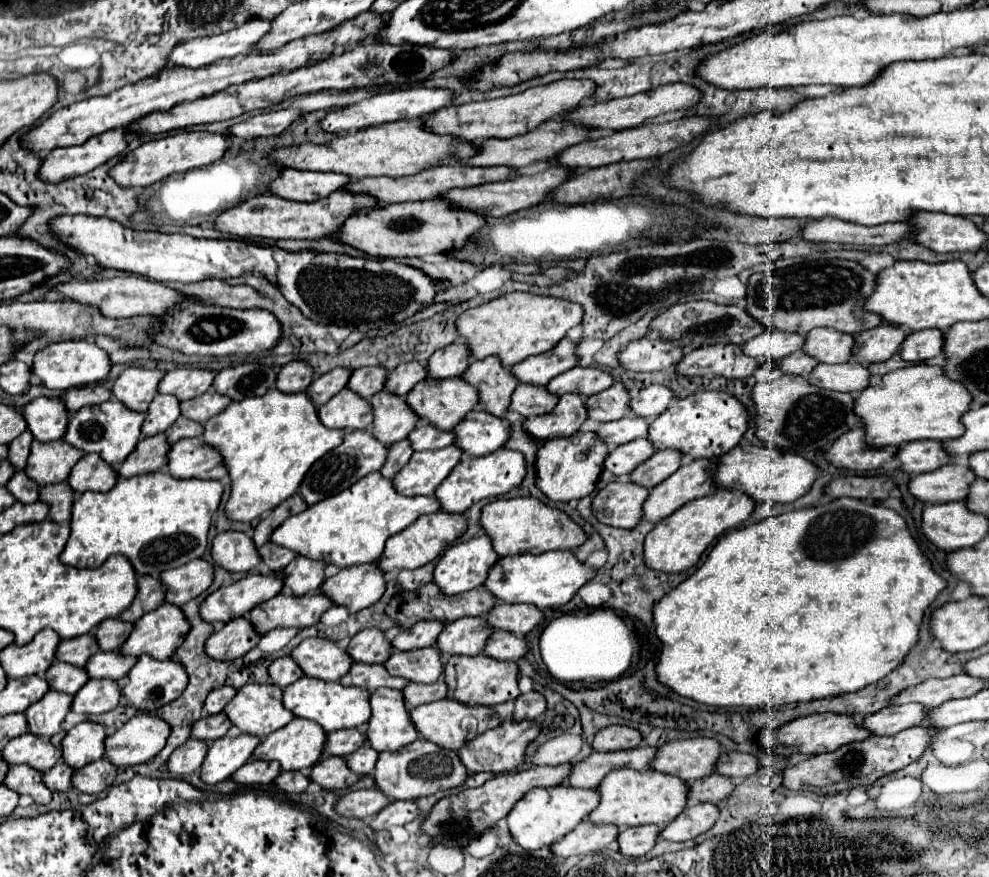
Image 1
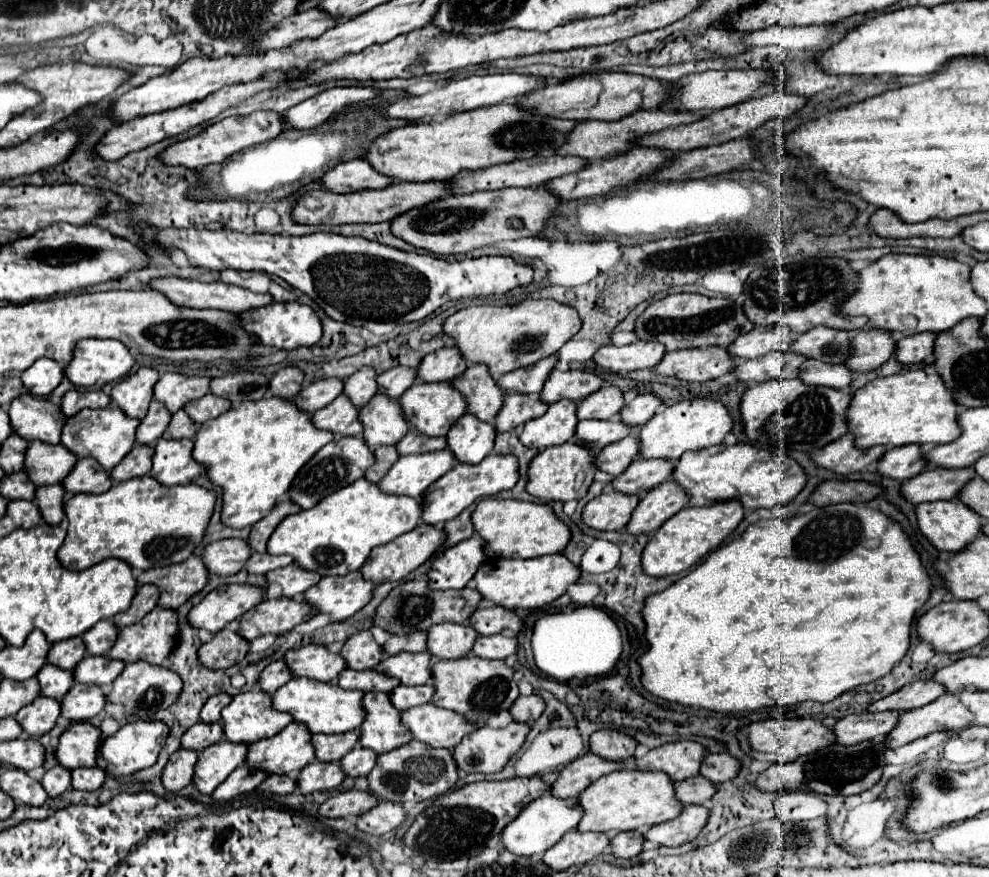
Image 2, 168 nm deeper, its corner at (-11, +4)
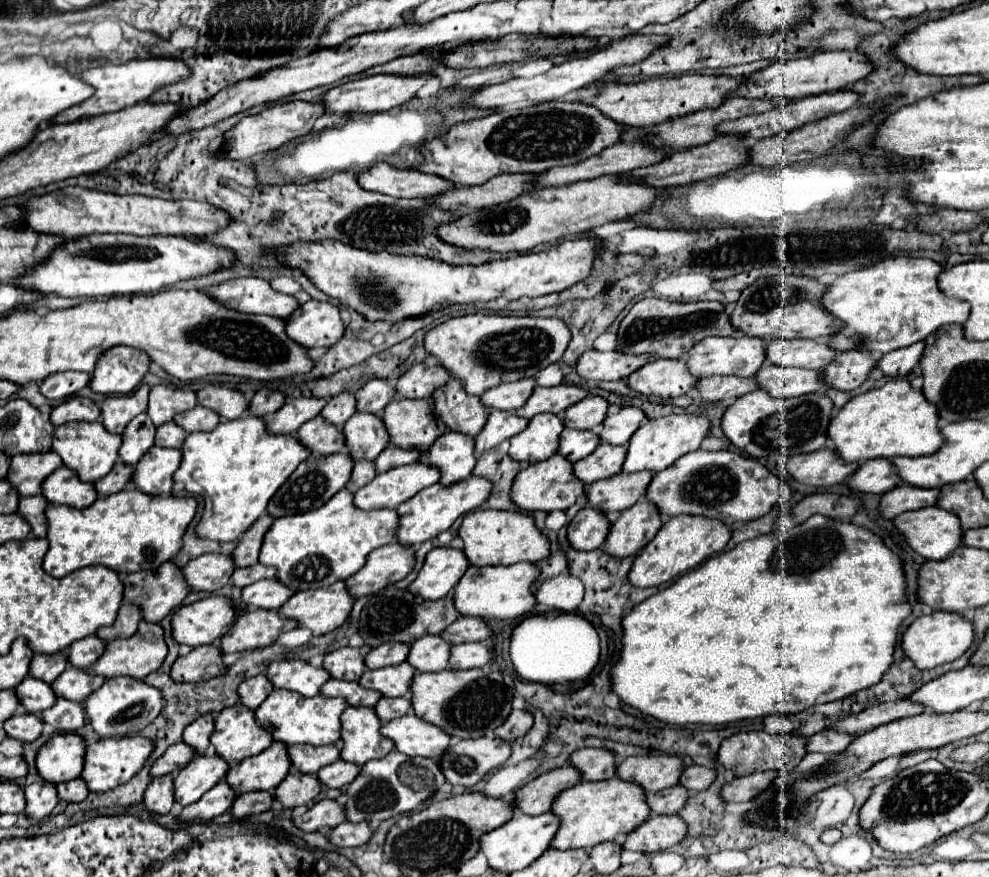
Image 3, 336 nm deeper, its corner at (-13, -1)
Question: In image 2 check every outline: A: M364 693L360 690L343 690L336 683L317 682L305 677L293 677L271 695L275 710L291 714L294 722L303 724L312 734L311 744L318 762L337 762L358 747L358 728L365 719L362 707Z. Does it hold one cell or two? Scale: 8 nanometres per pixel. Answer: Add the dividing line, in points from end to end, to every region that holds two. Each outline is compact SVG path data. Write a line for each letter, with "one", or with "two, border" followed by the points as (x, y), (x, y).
A: two, border (357, 731), (351, 730), (330, 734), (315, 733), (312, 735)

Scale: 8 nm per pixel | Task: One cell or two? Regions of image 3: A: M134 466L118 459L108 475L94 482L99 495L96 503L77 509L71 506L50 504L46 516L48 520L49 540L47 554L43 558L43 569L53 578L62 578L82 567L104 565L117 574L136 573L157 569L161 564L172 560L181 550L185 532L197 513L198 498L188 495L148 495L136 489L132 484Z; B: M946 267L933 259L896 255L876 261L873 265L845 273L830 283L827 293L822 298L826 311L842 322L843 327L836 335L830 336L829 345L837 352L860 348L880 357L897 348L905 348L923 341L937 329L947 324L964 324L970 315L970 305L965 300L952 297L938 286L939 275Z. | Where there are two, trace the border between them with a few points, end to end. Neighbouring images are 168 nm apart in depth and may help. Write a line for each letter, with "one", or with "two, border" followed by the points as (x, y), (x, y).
A: two, border (132, 485), (115, 492), (99, 497)
B: one

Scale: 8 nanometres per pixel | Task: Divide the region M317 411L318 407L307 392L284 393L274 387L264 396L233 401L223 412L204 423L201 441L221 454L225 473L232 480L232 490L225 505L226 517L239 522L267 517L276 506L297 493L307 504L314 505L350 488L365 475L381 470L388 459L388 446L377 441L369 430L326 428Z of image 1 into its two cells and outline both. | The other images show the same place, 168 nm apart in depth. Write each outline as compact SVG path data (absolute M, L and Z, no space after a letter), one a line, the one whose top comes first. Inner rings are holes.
M274 387L264 396L233 401L223 412L215 414L204 423L201 441L221 454L225 473L232 480L232 490L225 505L226 517L239 522L267 517L276 506L298 493L300 483L304 481L306 473L316 460L340 446L345 431L326 428L317 411L318 407L308 397L307 392L284 393Z
M347 430L340 446L331 452L327 452L324 457L319 458L312 464L308 473L306 473L304 481L300 483L298 494L309 505L317 504L320 500L334 496L339 492L353 486L355 482L364 478L371 472L380 471L381 467L388 459L389 447L383 442L377 441L369 430Z

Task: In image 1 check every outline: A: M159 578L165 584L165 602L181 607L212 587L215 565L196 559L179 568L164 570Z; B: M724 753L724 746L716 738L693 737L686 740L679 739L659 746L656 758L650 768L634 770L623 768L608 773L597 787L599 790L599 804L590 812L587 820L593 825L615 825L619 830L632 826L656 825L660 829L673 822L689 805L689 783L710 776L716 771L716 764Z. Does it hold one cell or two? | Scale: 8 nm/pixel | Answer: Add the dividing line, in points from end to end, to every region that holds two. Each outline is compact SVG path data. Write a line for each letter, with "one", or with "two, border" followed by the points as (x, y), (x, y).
A: one
B: two, border (651, 768), (681, 777), (688, 783)

